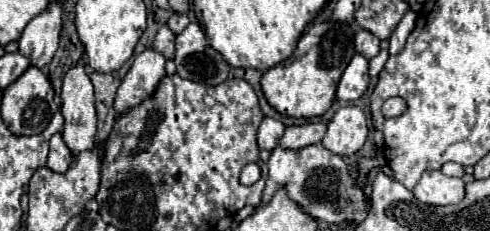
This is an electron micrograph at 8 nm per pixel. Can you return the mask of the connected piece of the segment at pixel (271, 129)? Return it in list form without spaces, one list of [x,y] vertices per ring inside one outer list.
[[[263,118],[261,126],[259,126],[259,132],[257,132],[257,144],[259,144],[259,148],[273,150],[279,144],[279,138],[283,136],[283,130],[285,130],[285,126],[283,126],[281,120]]]

